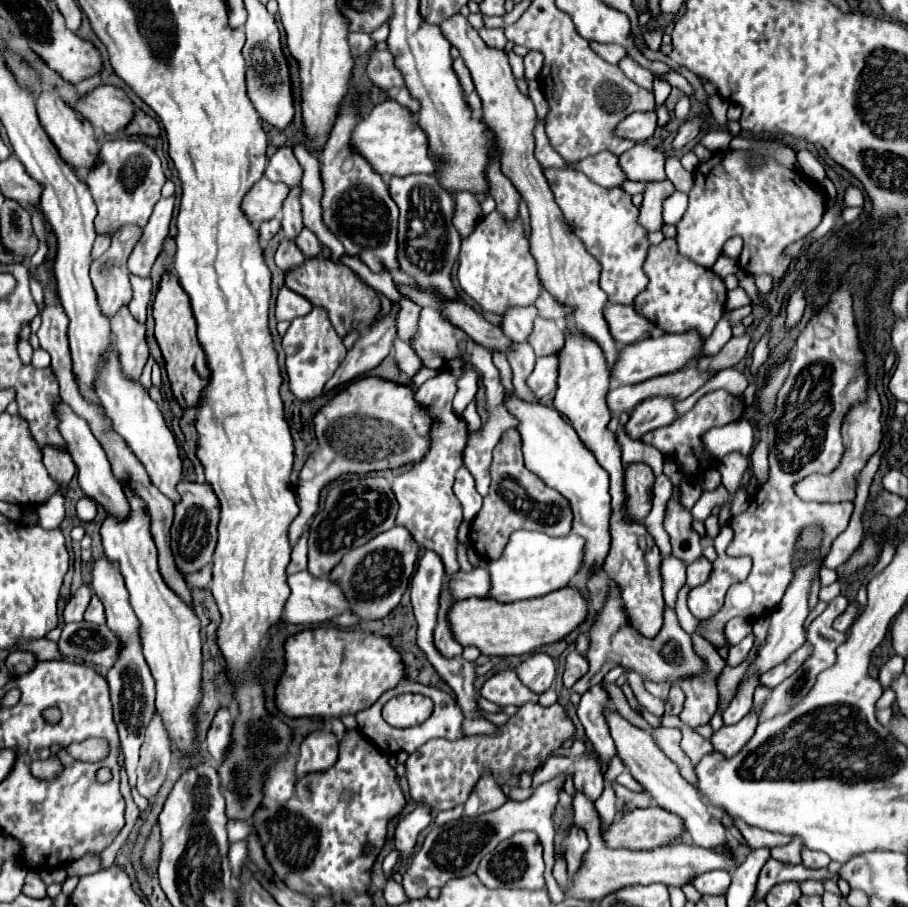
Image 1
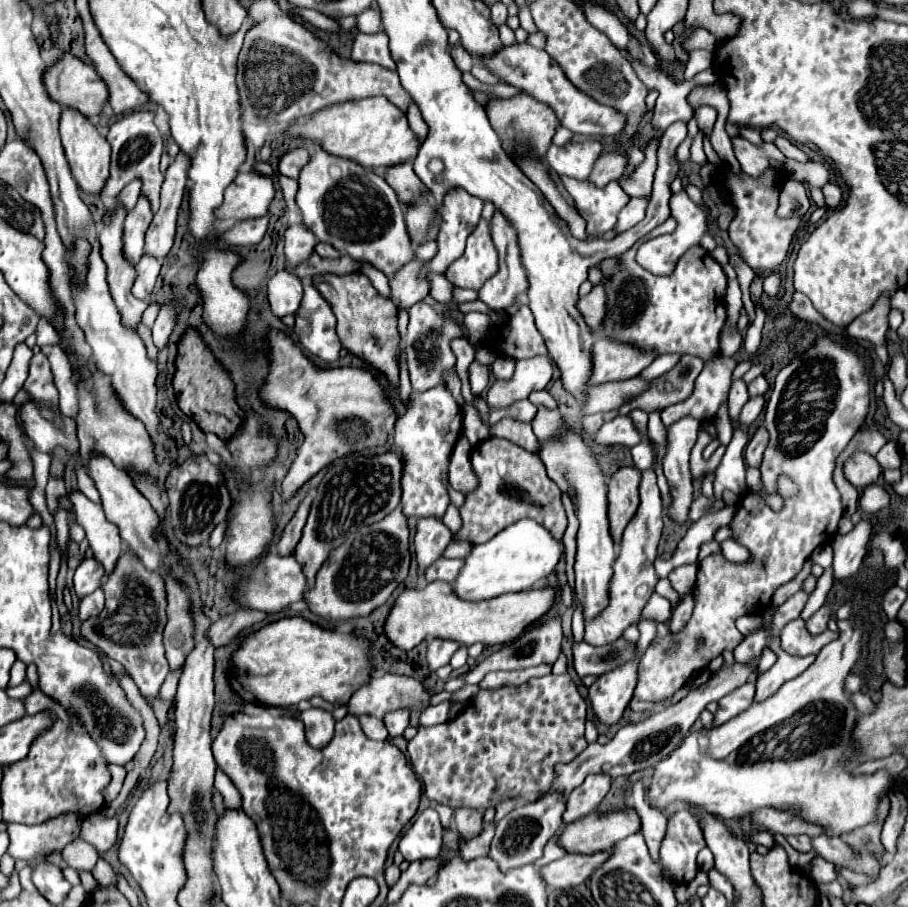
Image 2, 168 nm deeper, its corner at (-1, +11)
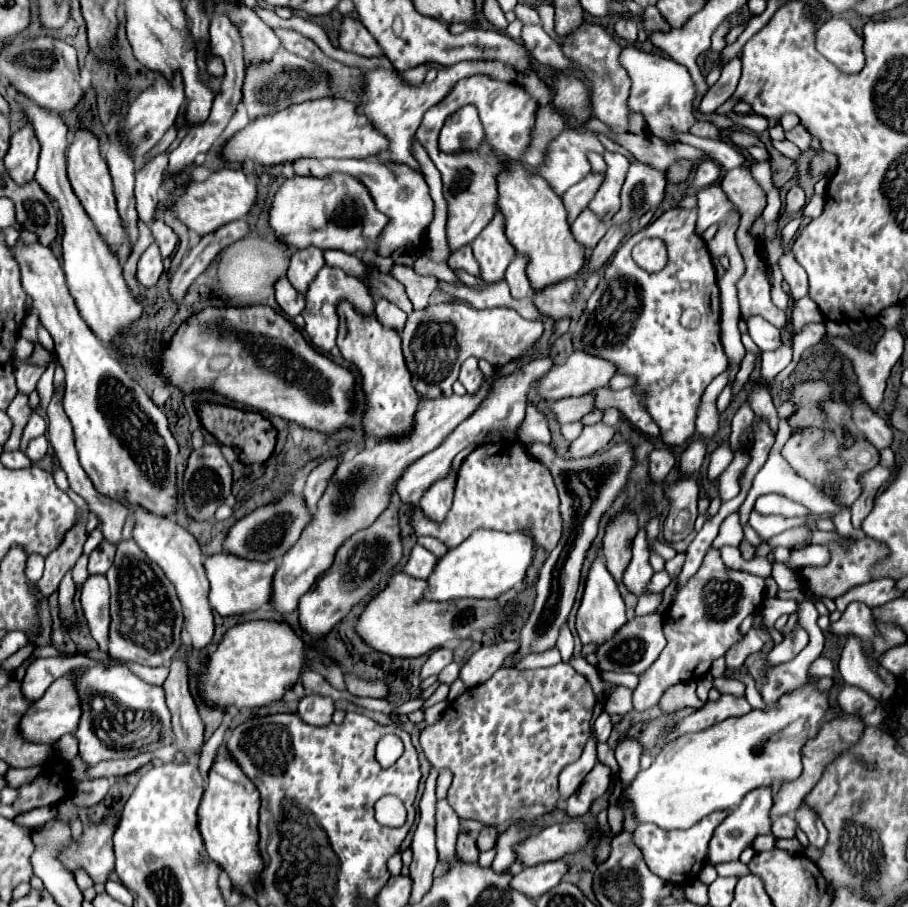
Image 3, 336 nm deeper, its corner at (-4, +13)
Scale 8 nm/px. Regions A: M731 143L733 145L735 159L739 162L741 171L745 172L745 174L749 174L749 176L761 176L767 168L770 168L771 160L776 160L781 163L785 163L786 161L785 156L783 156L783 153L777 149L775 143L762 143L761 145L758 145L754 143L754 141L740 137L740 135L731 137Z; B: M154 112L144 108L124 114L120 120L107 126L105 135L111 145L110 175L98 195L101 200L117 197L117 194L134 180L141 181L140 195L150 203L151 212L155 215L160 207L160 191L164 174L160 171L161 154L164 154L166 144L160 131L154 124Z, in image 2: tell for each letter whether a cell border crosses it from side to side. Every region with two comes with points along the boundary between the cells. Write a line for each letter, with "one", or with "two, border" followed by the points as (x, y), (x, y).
A: one
B: one

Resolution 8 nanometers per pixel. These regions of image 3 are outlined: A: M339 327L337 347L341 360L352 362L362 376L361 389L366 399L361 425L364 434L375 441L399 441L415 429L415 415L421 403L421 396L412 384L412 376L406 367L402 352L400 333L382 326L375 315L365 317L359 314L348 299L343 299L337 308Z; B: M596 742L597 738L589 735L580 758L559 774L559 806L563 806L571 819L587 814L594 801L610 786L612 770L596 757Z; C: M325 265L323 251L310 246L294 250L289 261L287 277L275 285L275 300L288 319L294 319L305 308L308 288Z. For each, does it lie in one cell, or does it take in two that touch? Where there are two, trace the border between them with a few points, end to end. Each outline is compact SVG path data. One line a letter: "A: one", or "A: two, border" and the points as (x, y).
A: one
B: two, border (598, 760), (587, 772), (580, 785), (564, 801), (563, 806)
C: two, border (287, 276), (289, 283), (305, 298)

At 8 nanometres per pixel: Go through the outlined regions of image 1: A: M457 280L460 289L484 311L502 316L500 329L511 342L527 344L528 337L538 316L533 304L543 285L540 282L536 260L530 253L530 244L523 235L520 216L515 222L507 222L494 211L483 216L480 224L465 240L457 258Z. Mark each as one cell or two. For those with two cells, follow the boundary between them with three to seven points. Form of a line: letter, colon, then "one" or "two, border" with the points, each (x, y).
A: two, border (532, 305), (509, 306), (500, 315)

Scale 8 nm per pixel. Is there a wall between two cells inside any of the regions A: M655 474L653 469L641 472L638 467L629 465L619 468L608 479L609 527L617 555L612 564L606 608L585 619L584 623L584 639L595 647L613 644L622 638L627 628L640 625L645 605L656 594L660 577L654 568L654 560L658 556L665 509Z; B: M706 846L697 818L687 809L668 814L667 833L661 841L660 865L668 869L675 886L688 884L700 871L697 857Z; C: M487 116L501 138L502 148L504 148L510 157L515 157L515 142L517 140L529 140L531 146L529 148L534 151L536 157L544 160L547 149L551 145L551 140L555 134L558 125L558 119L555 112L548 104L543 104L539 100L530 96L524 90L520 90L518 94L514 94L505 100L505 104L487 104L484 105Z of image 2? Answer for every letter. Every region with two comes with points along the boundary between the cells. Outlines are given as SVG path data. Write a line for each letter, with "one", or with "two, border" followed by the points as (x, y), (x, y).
A: two, border (642, 472), (638, 486), (639, 503), (637, 509), (622, 531), (617, 545)
B: one
C: one

